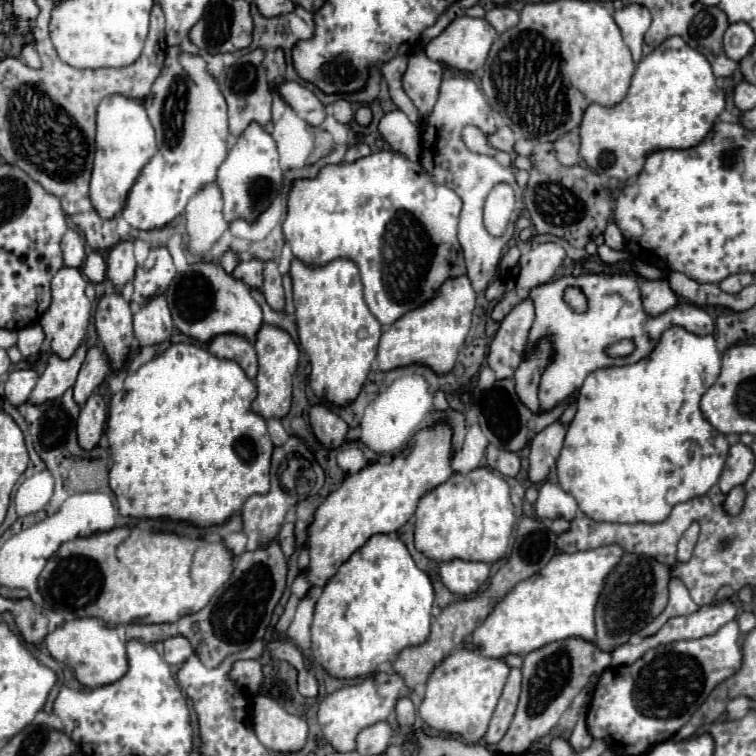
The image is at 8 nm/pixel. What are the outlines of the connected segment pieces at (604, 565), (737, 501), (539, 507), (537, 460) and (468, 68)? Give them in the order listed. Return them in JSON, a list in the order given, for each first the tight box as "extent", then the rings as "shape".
[{"extent":[472,544,624,658],"shape":[[[618,544],[574,554],[556,554],[540,574],[516,584],[496,604],[492,614],[472,634],[474,646],[484,656],[502,658],[508,654],[526,656],[532,650],[566,638],[594,642],[594,608],[608,574],[618,566],[622,556],[624,550]]]},{"extent":[724,486,744,516],"shape":[[[738,486],[738,488],[730,490],[730,494],[726,496],[726,500],[724,500],[724,510],[734,516],[734,514],[740,512],[740,506],[742,506],[742,504],[744,504],[744,490],[742,490],[742,486]]]},{"extent":[536,482,578,520],"shape":[[[544,482],[540,486],[538,502],[536,502],[536,514],[538,518],[564,518],[564,520],[574,520],[578,514],[578,504],[576,500],[564,492],[558,484]]]},{"extent":[528,422,566,482],"shape":[[[554,422],[552,426],[546,426],[540,434],[536,434],[530,442],[530,468],[528,478],[530,482],[544,482],[548,476],[548,470],[556,462],[562,442],[566,436],[566,428],[560,422]]]},{"extent":[426,16,496,72],"shape":[[[460,16],[440,36],[436,36],[434,40],[428,42],[426,54],[428,54],[430,60],[446,64],[450,68],[464,70],[464,72],[474,72],[474,70],[484,66],[494,40],[496,40],[496,30],[492,30],[492,26],[484,18]]]}]

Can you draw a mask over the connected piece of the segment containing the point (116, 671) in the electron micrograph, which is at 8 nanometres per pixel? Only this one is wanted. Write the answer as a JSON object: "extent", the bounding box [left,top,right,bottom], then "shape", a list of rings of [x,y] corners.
{"extent":[44,618,128,688],"shape":[[[76,618],[64,622],[62,628],[56,628],[46,636],[44,644],[56,660],[74,668],[74,672],[78,674],[78,682],[88,688],[112,684],[128,672],[128,656],[124,642],[118,638],[112,626],[98,618]]]}

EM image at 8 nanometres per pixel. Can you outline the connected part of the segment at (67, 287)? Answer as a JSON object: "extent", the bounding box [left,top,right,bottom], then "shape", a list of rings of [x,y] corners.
{"extent":[40,266,92,358],"shape":[[[64,266],[52,278],[52,302],[40,322],[42,322],[44,334],[46,334],[46,340],[50,342],[52,352],[60,358],[70,358],[86,336],[90,314],[92,314],[92,302],[86,298],[84,290],[86,290],[86,280],[78,268]]]}

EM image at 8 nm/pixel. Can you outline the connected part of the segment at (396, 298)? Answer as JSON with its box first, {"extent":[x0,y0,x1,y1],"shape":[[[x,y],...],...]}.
{"extent":[284,150,466,324],"shape":[[[384,150],[360,158],[354,164],[324,166],[314,180],[296,180],[288,198],[284,236],[294,256],[306,266],[324,266],[336,258],[352,260],[360,270],[368,308],[380,324],[394,324],[406,312],[430,302],[446,280],[466,274],[462,248],[456,238],[460,208],[458,194],[434,184],[418,162]]]}

